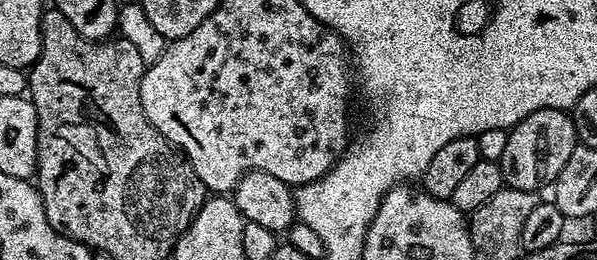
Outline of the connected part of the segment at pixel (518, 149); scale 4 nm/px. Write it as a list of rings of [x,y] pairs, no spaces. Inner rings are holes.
[[[542,108],[530,112],[517,126],[508,131],[506,149],[500,157],[500,167],[505,187],[509,190],[543,191],[543,186],[551,187],[562,172],[570,152],[578,144],[576,129],[571,113],[554,108]]]

